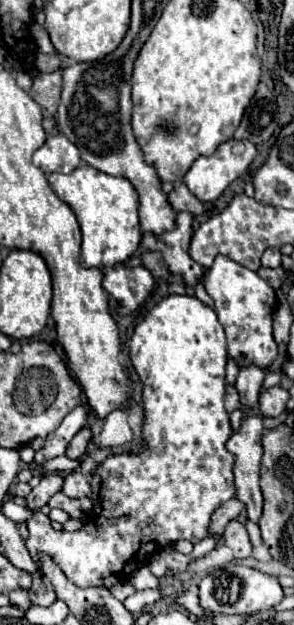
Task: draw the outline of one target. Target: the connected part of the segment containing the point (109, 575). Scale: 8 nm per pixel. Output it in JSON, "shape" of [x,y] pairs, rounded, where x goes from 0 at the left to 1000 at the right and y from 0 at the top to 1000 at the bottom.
{"shape":[[[568,472],[507,494],[493,510],[459,523],[439,565],[446,581],[486,610],[493,725],[378,728],[330,747],[303,770],[323,827],[303,827],[269,850],[187,850],[173,830],[139,818],[119,818],[105,830],[92,830],[92,878],[112,898],[133,904],[133,891],[167,888],[262,939],[378,939],[405,930],[432,930],[534,878],[602,862],[677,869],[704,859],[718,821],[799,792],[793,731],[765,718],[765,709],[793,693],[779,661],[759,648],[772,542],[731,494],[704,491],[670,475]]]}

